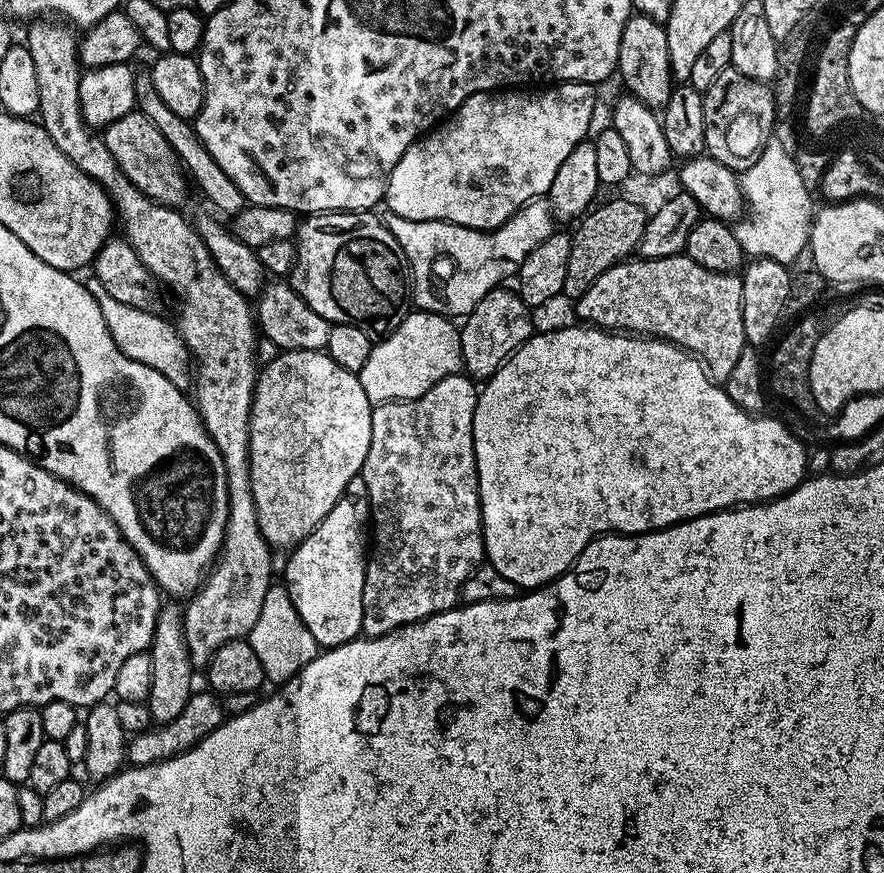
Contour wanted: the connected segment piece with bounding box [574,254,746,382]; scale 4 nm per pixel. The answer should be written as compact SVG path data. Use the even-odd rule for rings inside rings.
M686 255L667 256L657 260L629 258L615 264L602 274L575 301L574 308L583 323L605 330L619 330L624 334L639 334L645 338L667 340L697 357L705 372L717 382L730 378L730 370L738 363L738 354L746 346L742 326L742 282L731 272L715 272L698 266Z

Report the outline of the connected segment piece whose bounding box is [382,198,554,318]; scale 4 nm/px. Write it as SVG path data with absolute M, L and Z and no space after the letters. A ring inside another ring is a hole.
M547 199L532 200L519 208L511 218L500 228L491 232L479 232L466 226L458 226L441 220L427 220L414 222L410 218L402 218L398 214L385 211L382 216L384 225L398 238L402 250L408 259L410 269L410 296L415 307L421 312L438 312L449 318L463 318L490 294L490 290L501 287L507 276L515 277L520 271L520 263L527 258L530 250L534 250L546 238L550 238L554 231L554 213Z

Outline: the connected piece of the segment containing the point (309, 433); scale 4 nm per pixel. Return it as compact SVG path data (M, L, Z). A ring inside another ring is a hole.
M281 351L259 369L256 378L256 397L252 400L252 417L250 418L250 438L248 439L248 465L250 466L250 486L254 494L254 506L258 514L258 526L273 549L288 550L301 544L312 531L330 514L330 510L338 502L338 498L346 490L346 486L355 476L360 475L360 467L366 462L366 454L370 450L370 430L372 429L372 409L370 398L366 398L366 390L362 390L362 382L357 373L346 370L328 356L327 351L297 352Z

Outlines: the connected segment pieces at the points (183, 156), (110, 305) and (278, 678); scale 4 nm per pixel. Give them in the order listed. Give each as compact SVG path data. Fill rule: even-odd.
M139 75L135 84L137 109L144 116L150 118L157 126L159 133L170 143L171 148L181 160L181 165L187 172L189 179L200 188L201 192L212 202L211 207L217 213L225 212L228 218L235 218L241 210L246 207L244 196L238 190L238 186L228 175L226 170L222 170L222 166L218 166L218 162L214 162L213 156L204 146L196 134L195 127L191 121L184 120L174 114L166 102L158 97L158 92L154 90L152 79L149 75Z
M91 270L83 273L82 283L85 290L98 302L102 318L106 318L106 326L122 354L134 358L134 362L142 362L158 370L158 374L170 378L170 382L177 384L181 390L187 389L187 384L189 387L190 353L184 345L184 339L169 321L167 324L156 312L134 310L134 306L126 306L123 302L110 298L110 294L106 294L106 289L102 287L102 282L98 282L98 278Z
M273 582L266 590L262 614L258 614L258 622L254 622L254 630L246 639L254 654L258 654L258 662L262 662L265 677L271 683L273 680L276 686L292 676L299 676L300 671L318 654L314 634L306 630L306 622L302 622L294 602L288 596L287 587L280 582Z

